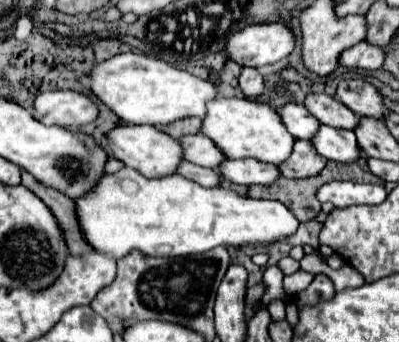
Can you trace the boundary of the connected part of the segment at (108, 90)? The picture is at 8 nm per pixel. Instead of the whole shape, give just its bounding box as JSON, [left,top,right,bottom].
[87,51,217,125]

